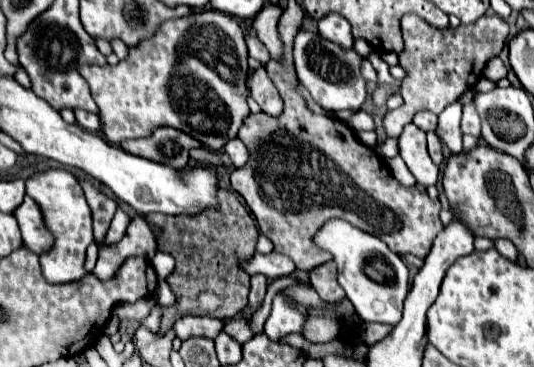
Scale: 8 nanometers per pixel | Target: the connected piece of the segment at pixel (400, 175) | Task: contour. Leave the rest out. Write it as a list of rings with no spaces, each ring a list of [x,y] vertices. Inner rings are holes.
[[[393,157],[393,159],[387,159],[385,161],[387,163],[387,167],[391,169],[391,173],[393,173],[393,177],[403,185],[403,187],[415,187],[417,185],[417,181],[415,181],[415,177],[411,175],[411,171],[407,169],[407,165],[403,163],[403,159],[401,157]]]

